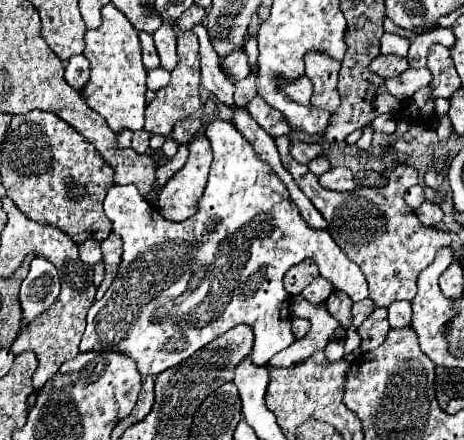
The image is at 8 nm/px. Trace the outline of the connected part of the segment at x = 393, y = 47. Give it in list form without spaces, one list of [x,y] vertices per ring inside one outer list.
[[[385,32],[380,39],[380,52],[384,55],[399,55],[406,57],[409,50],[409,39],[401,35]]]

